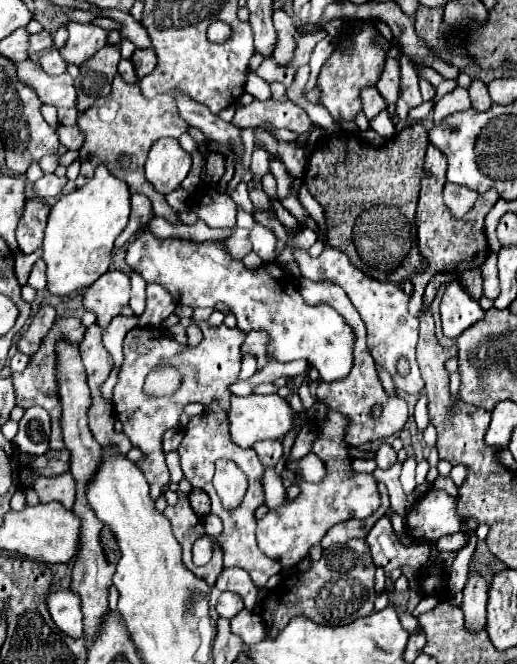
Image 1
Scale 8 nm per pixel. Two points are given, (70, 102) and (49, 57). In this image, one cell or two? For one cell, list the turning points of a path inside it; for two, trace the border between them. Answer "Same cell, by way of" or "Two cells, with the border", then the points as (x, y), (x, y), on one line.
Two cells, with the border (41, 65), (41, 67), (44, 69), (44, 72), (46, 72), (46, 74), (49, 74), (50, 76), (59, 76), (63, 75), (64, 72), (67, 72)

